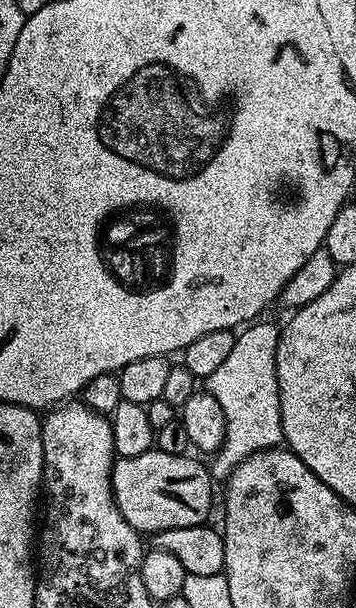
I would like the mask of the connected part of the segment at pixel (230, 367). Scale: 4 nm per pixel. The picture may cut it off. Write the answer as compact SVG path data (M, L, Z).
M253 322L250 327L252 339L237 338L234 350L226 356L226 362L214 369L206 380L206 390L212 394L214 401L218 401L218 405L222 405L222 413L226 413L226 437L210 462L210 474L216 481L227 480L232 470L246 457L281 446L284 437L276 372L280 327L264 322Z

